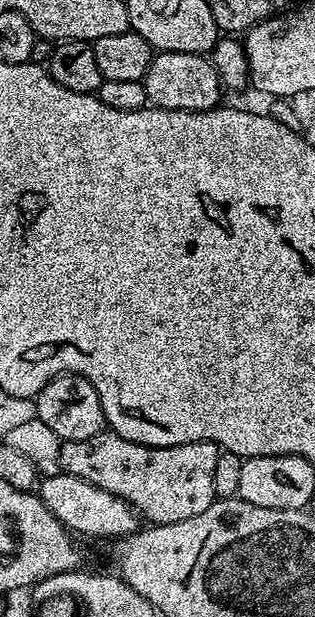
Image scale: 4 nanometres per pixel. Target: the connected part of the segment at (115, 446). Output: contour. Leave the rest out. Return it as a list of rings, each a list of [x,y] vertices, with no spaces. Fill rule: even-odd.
[[[104,432],[90,437],[89,440],[62,443],[59,448],[59,460],[66,473],[75,474],[86,480],[90,485],[91,494],[96,499],[100,500],[104,494],[117,492],[119,497],[130,502],[148,523],[162,524],[189,520],[189,516],[205,512],[205,508],[209,508],[209,504],[215,501],[213,464],[219,452],[220,447],[213,442],[190,442],[180,446],[142,446],[125,440],[120,434]]]

